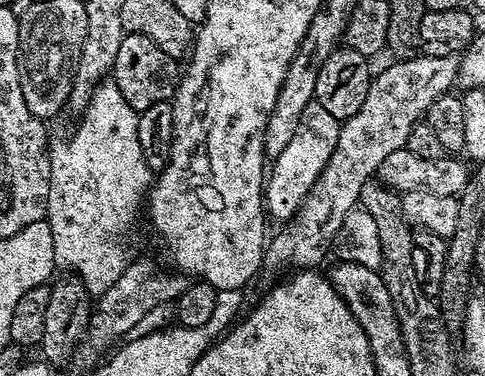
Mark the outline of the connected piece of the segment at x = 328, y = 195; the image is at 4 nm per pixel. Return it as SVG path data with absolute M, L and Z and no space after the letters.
M418 54L409 60L393 59L391 63L373 75L362 110L341 123L338 146L334 146L326 170L322 170L318 182L314 182L300 209L273 240L271 237L267 241L269 269L316 270L321 267L324 255L333 247L338 226L342 226L348 211L359 205L362 186L379 173L382 162L386 162L394 150L407 145L410 130L427 117L430 106L434 106L438 98L453 91L460 74L459 55Z

